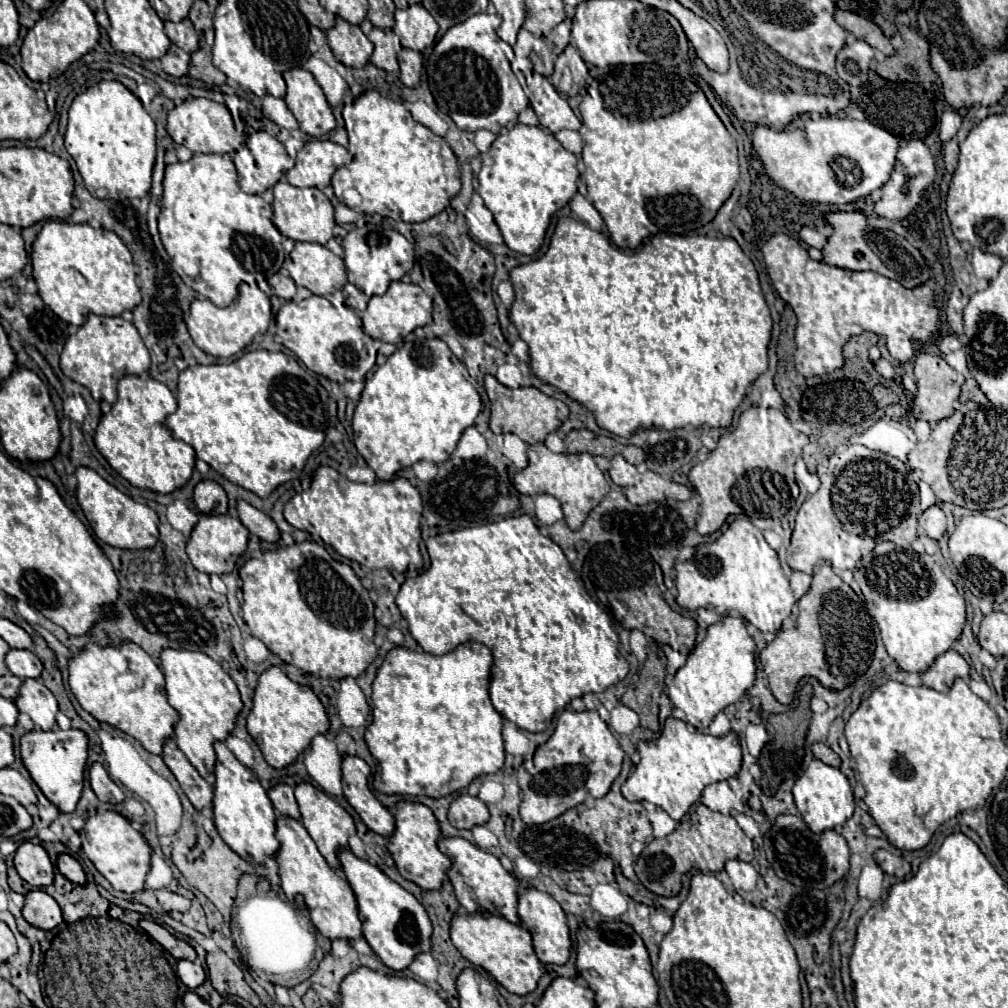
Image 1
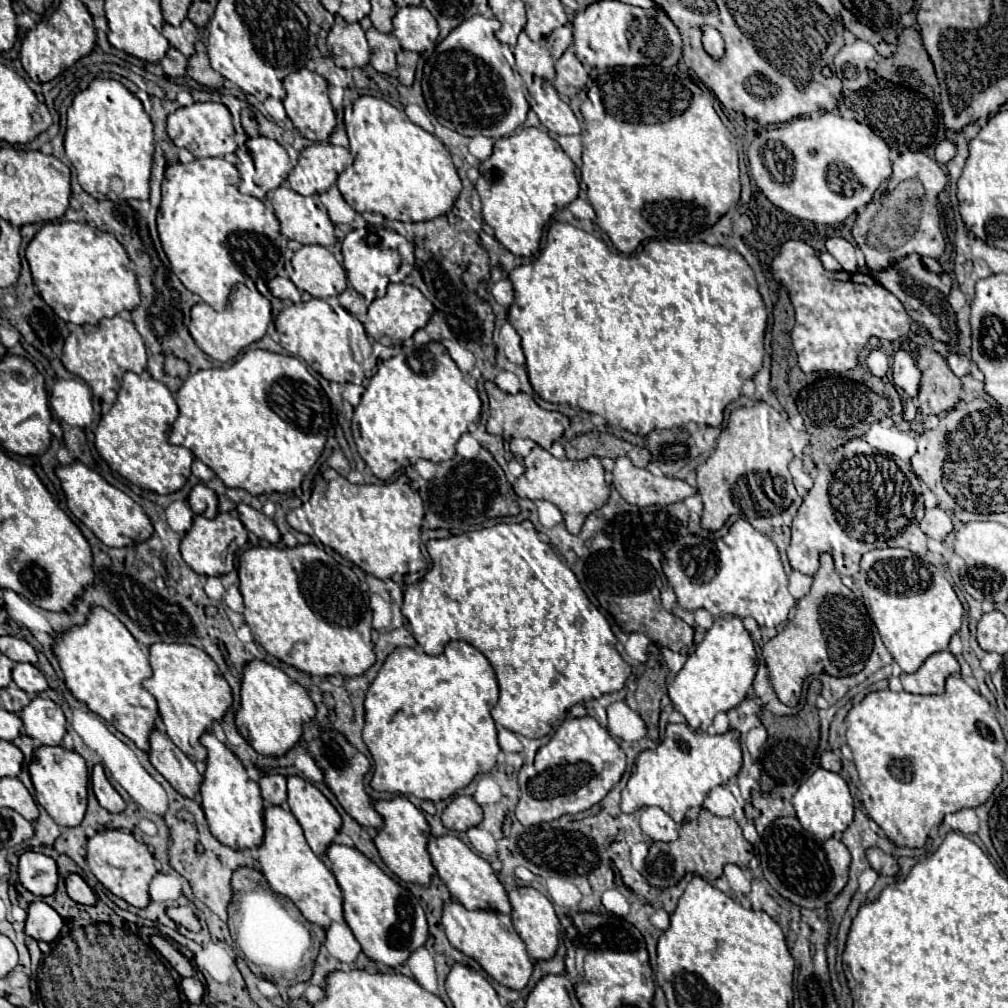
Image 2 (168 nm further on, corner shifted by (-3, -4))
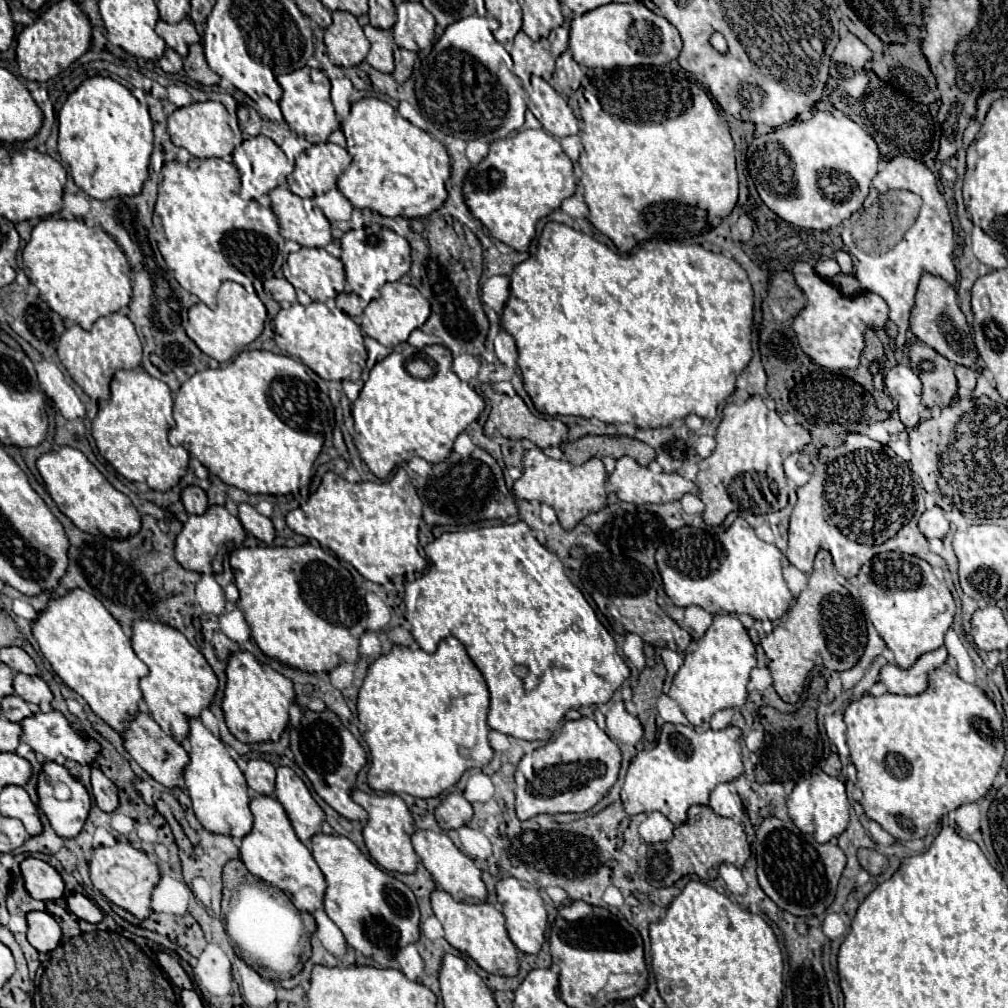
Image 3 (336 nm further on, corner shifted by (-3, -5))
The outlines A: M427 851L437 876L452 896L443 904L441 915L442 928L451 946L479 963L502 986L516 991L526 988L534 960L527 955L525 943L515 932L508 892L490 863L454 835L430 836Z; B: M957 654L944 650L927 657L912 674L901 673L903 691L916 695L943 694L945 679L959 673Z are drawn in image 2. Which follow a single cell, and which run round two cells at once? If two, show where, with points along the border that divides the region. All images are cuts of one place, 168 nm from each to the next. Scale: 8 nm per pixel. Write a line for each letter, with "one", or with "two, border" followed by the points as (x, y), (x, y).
A: two, border (451, 897), (454, 897), (468, 909), (493, 909), (509, 915)
B: one

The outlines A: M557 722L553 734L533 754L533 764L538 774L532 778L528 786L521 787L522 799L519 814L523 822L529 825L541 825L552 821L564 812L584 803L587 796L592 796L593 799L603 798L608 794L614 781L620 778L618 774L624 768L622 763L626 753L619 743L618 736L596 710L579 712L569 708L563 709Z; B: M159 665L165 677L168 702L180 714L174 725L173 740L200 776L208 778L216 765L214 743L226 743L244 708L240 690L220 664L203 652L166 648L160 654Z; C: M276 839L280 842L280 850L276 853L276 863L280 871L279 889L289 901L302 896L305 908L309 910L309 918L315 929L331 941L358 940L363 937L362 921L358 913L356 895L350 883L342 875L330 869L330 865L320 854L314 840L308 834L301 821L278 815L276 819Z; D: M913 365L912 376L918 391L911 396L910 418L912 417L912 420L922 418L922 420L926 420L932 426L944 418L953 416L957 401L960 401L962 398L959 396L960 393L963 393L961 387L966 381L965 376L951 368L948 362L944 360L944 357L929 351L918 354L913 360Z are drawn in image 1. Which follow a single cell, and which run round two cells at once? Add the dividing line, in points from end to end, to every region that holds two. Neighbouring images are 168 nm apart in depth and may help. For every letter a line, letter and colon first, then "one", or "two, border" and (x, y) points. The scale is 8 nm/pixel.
A: one
B: one
C: one
D: one

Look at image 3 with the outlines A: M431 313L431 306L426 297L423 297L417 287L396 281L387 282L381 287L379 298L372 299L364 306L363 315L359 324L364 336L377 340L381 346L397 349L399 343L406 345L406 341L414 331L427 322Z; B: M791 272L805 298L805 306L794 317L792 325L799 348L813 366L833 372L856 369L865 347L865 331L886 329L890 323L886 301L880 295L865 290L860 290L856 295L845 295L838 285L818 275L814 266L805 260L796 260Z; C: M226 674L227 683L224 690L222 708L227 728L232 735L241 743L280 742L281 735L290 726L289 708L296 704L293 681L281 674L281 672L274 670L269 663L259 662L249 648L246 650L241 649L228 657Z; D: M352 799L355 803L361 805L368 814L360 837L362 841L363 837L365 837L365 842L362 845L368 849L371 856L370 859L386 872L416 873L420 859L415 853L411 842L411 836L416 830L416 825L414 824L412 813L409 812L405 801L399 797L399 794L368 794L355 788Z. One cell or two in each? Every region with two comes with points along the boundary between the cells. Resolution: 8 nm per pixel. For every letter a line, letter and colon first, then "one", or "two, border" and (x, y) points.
A: one
B: one
C: one
D: one

